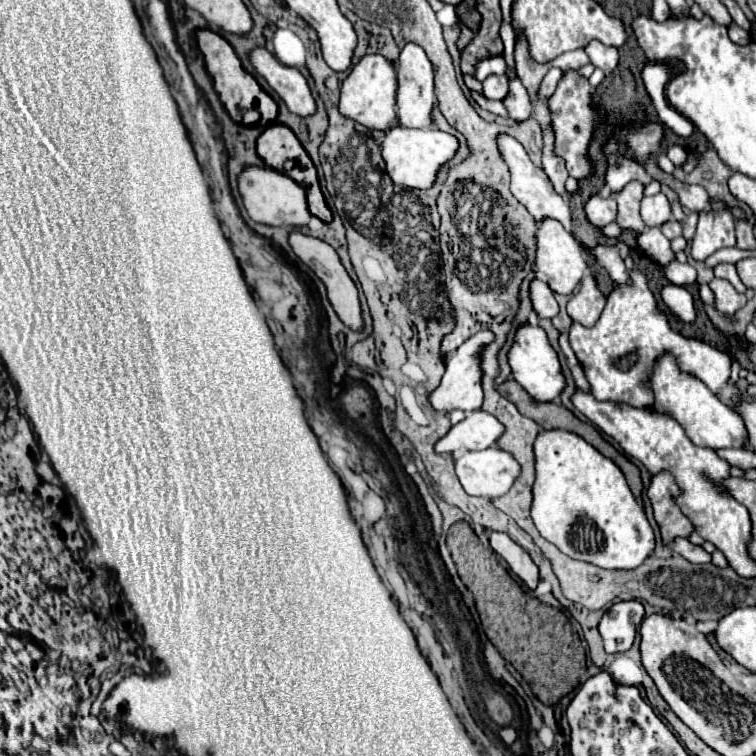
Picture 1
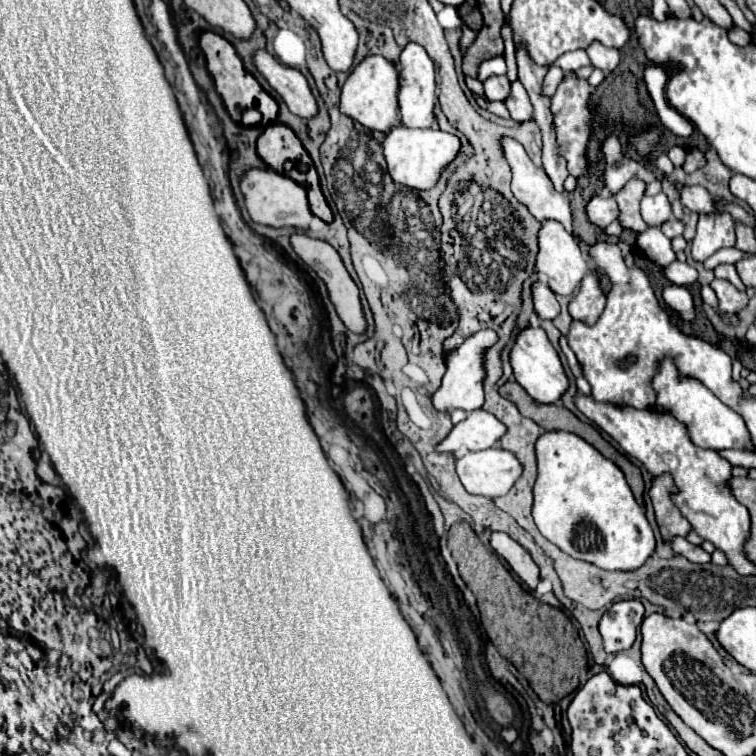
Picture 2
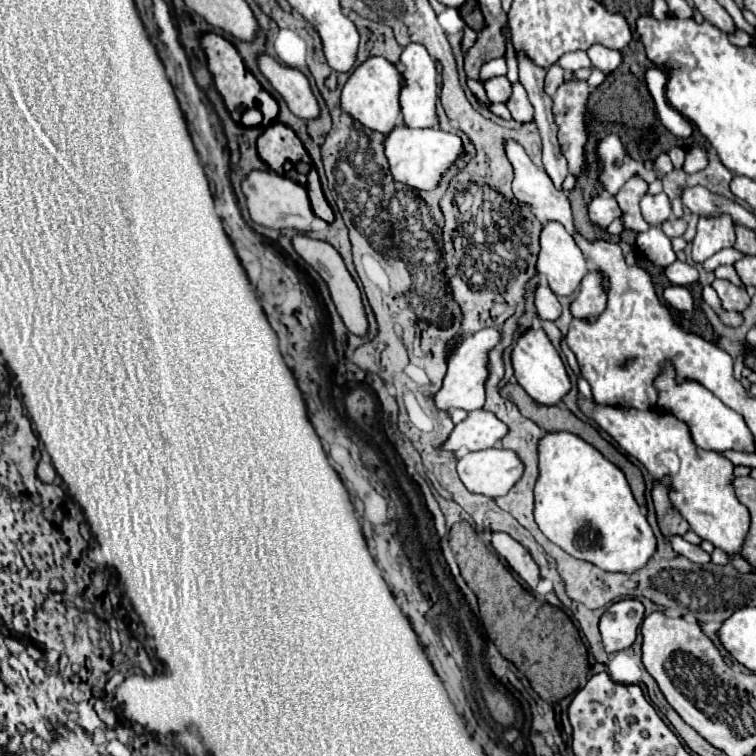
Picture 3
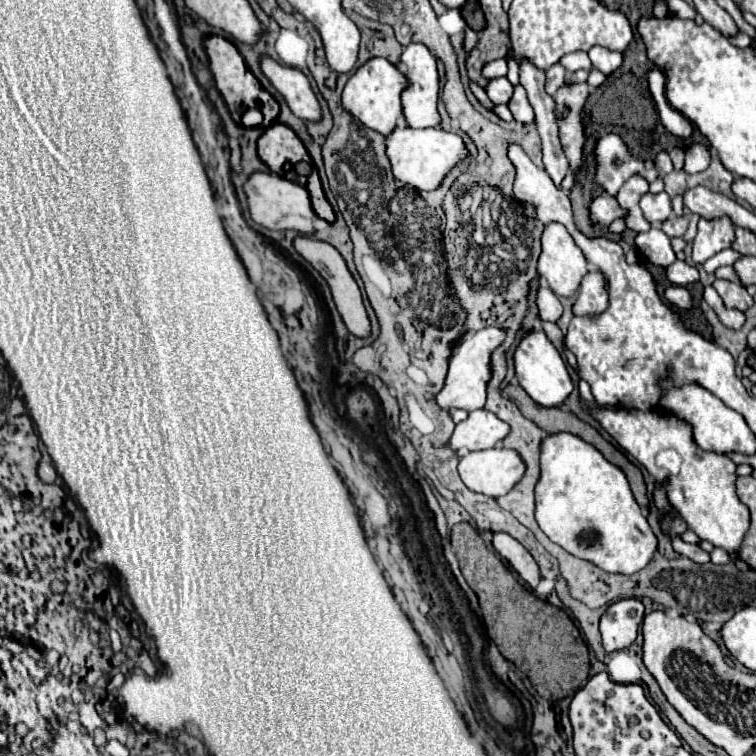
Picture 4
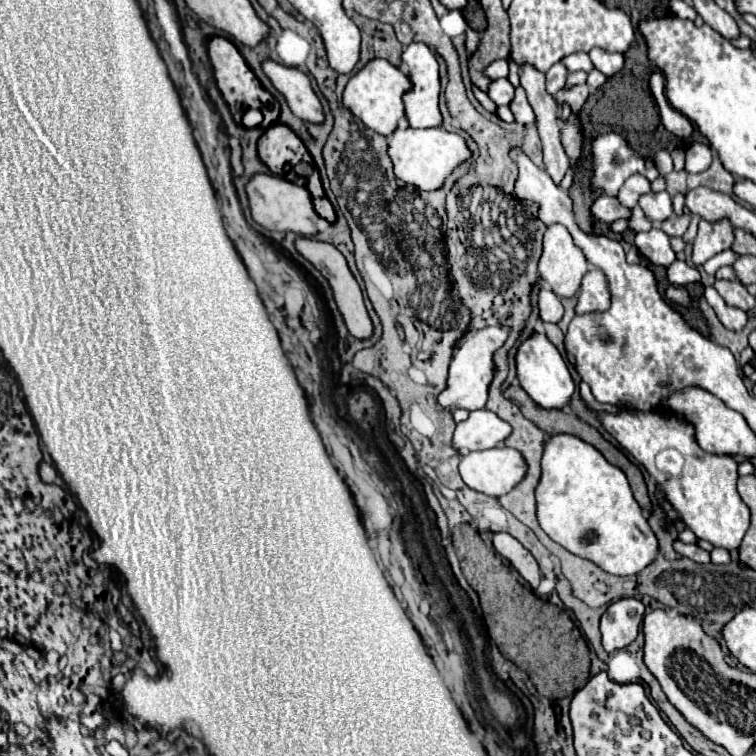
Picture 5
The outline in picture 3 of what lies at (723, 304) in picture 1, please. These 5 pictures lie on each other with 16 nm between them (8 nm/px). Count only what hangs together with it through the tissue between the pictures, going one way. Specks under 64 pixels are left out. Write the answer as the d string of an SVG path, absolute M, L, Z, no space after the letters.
M714 280L712 288L718 292L722 306L726 310L746 310L752 302L752 298L746 294L744 288L738 288L736 284L732 284L728 280Z

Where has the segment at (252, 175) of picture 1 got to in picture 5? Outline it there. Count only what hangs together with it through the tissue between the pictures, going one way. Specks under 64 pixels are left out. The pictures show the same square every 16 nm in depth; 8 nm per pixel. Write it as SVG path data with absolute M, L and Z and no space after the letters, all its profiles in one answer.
M256 174L248 184L246 184L248 200L250 200L250 210L252 218L266 230L278 230L278 232L296 232L298 236L316 236L316 220L320 218L314 210L312 196L306 188L296 186L284 178L278 176L268 176L268 174Z

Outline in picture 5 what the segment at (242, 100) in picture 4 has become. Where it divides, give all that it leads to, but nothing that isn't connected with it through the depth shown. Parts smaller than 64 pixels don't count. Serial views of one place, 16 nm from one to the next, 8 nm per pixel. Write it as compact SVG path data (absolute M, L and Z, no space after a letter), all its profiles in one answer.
M214 36L214 38L208 42L208 54L210 54L210 60L212 60L212 68L214 68L214 76L216 76L218 88L220 88L220 92L222 92L224 100L228 102L234 120L240 122L242 116L244 116L244 112L246 112L248 108L258 108L258 110L264 114L262 128L272 126L272 124L278 120L278 112L280 112L280 110L278 110L278 106L276 106L274 110L270 110L270 106L276 104L274 98L272 98L272 94L270 94L270 92L260 84L260 80L254 76L254 72L252 72L250 66L246 64L244 56L238 52L238 48L236 48L230 40L226 40L226 38L222 38L222 36Z

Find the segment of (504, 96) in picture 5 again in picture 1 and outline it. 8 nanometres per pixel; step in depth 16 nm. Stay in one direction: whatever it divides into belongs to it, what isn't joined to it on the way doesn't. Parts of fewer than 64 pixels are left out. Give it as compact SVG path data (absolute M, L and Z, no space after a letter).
M488 76L484 82L484 96L490 100L504 100L508 96L508 78L506 76Z

